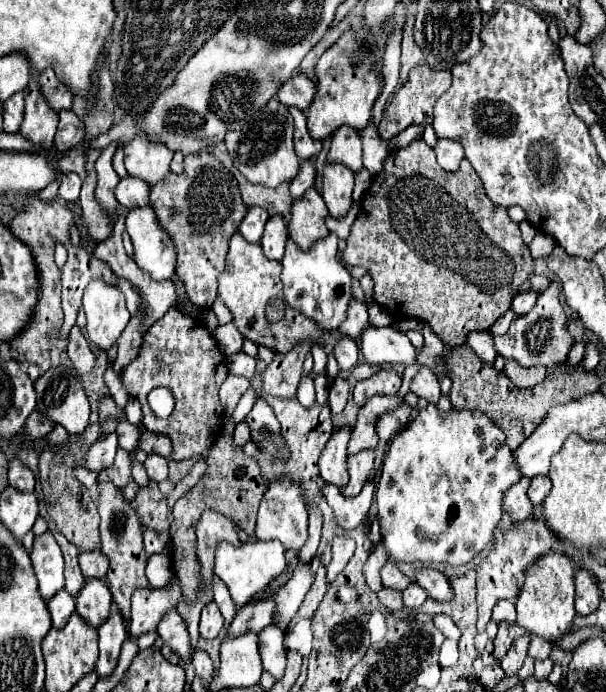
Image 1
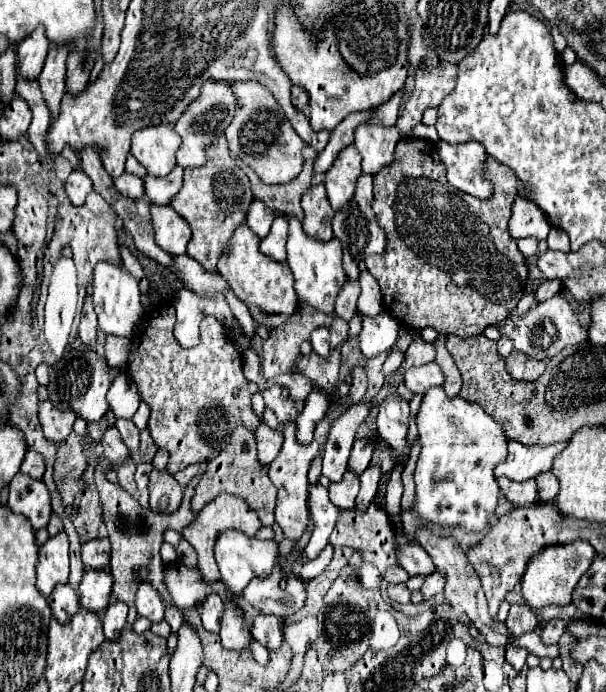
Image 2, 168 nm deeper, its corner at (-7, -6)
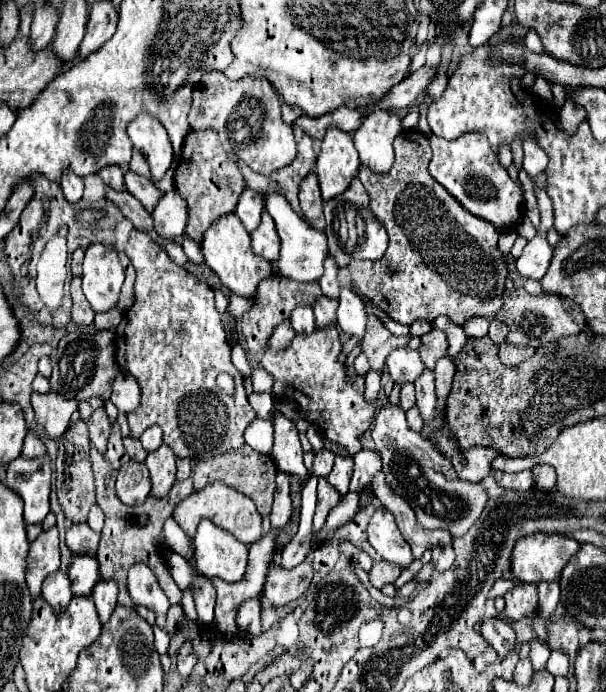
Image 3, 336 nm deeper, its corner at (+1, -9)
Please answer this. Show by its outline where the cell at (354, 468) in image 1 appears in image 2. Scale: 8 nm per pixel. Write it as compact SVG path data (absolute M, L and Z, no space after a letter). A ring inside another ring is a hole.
M348 470L344 474L342 482L330 484L330 488L328 488L332 504L338 506L338 508L342 508L342 510L352 508L356 496L358 496L358 490L360 490L360 476L356 472L352 472L352 470Z

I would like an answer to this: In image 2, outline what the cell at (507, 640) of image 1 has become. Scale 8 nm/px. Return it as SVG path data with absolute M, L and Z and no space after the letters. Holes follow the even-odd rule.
M514 604L510 608L508 618L506 618L506 628L512 638L520 638L520 636L536 630L536 626L538 626L538 620L536 620L536 616L532 616L532 612L528 612L528 606Z

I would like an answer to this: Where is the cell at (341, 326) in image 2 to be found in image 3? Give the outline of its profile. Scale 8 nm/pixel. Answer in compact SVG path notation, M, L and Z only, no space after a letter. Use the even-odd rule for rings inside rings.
M320 295L312 305L312 309L314 309L314 319L318 327L336 325L336 299Z

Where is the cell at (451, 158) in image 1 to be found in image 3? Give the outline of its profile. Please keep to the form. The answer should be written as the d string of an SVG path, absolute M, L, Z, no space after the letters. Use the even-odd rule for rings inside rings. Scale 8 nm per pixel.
M468 131L466 135L448 141L432 135L432 159L428 165L430 175L472 215L492 223L500 231L516 229L524 215L524 191L520 183L512 181L506 167L500 165L498 155L488 143L488 137L480 131Z

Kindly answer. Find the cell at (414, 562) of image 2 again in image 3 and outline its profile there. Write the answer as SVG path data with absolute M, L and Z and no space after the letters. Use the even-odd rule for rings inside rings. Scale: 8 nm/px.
M378 507L376 513L370 517L368 541L376 549L376 553L390 563L408 567L414 561L414 555L404 537L400 535L400 529L396 527L392 513L384 507Z

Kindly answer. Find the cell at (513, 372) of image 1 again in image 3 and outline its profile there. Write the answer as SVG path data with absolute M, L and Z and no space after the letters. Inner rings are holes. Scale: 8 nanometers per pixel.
M508 341L500 343L500 361L508 367L516 367L524 359L528 359L528 355L532 355L532 347L516 347Z

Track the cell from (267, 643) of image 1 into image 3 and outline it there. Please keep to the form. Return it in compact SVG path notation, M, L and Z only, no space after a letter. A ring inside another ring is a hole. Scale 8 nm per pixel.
M248 599L242 601L238 611L236 611L236 623L238 627L250 629L252 635L260 635L260 601L258 599Z

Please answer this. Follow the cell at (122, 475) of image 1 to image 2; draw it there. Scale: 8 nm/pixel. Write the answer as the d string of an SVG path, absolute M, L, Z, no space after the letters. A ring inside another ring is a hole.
M108 428L108 430L104 432L102 448L104 448L104 458L108 458L108 462L110 462L112 466L122 464L122 462L128 458L128 448L126 448L126 444L122 442L120 432L118 432L116 428Z

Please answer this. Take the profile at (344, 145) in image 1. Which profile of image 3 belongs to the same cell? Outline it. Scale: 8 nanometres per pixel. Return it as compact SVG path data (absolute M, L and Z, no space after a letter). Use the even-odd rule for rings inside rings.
M376 109L364 119L358 131L354 131L354 145L360 153L360 161L372 171L388 171L394 163L394 137L402 133L402 121L394 111Z

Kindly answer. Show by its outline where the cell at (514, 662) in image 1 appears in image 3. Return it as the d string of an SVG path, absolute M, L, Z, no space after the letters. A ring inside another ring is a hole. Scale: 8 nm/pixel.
M500 617L484 619L482 627L480 627L480 633L496 649L500 659L504 659L514 647L514 629L512 629L510 623L506 623Z

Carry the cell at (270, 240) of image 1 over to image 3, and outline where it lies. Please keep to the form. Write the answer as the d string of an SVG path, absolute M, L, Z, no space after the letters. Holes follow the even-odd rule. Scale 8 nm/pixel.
M268 211L262 213L260 225L256 231L250 233L250 237L252 237L252 251L256 255L264 257L270 263L274 263L278 259L280 239L278 239L278 233L274 229L274 219L268 215Z

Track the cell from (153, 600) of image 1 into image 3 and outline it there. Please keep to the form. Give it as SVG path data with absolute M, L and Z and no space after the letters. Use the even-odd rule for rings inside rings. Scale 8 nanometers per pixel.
M134 563L128 571L128 591L134 605L146 605L156 611L156 623L161 629L166 627L166 611L168 611L168 597L156 583L152 569L146 563Z

